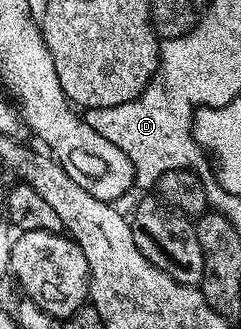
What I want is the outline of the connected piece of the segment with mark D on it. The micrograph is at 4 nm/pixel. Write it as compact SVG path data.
M158 63L149 83L137 99L121 106L91 108L84 113L87 125L92 126L108 144L115 145L134 167L136 187L154 187L163 173L190 171L203 172L200 178L203 188L218 187L219 178L212 163L196 143L193 133L194 99L207 95L207 80L195 76L191 68L165 70L165 63Z

